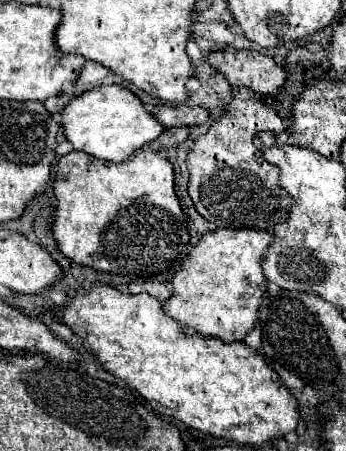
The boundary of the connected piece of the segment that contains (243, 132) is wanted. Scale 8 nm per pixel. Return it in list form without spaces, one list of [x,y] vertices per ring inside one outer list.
[[[235,86],[235,92],[225,106],[221,118],[211,124],[207,134],[199,136],[195,144],[191,146],[187,154],[187,170],[189,170],[189,196],[193,200],[195,210],[211,224],[215,226],[225,226],[225,228],[261,228],[261,230],[271,230],[273,222],[283,222],[285,220],[285,210],[289,210],[289,196],[277,186],[279,170],[269,166],[263,158],[259,148],[255,146],[253,138],[261,130],[271,130],[271,132],[283,132],[285,124],[277,116],[273,108],[269,108],[261,98],[257,98],[249,88],[239,88]]]

